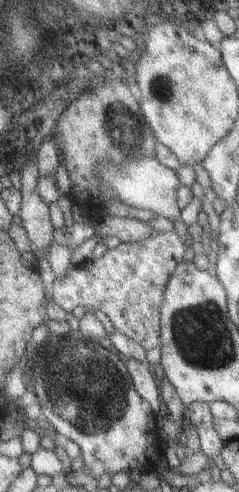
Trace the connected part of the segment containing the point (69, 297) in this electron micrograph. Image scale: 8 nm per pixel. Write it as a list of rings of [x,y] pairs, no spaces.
[[[176,230],[154,231],[138,242],[121,242],[116,248],[107,249],[100,258],[80,266],[71,265],[61,278],[53,278],[52,301],[66,312],[78,306],[100,310],[115,330],[135,340],[144,352],[157,349],[161,294],[169,274],[182,261],[188,243],[187,236],[178,235]]]

